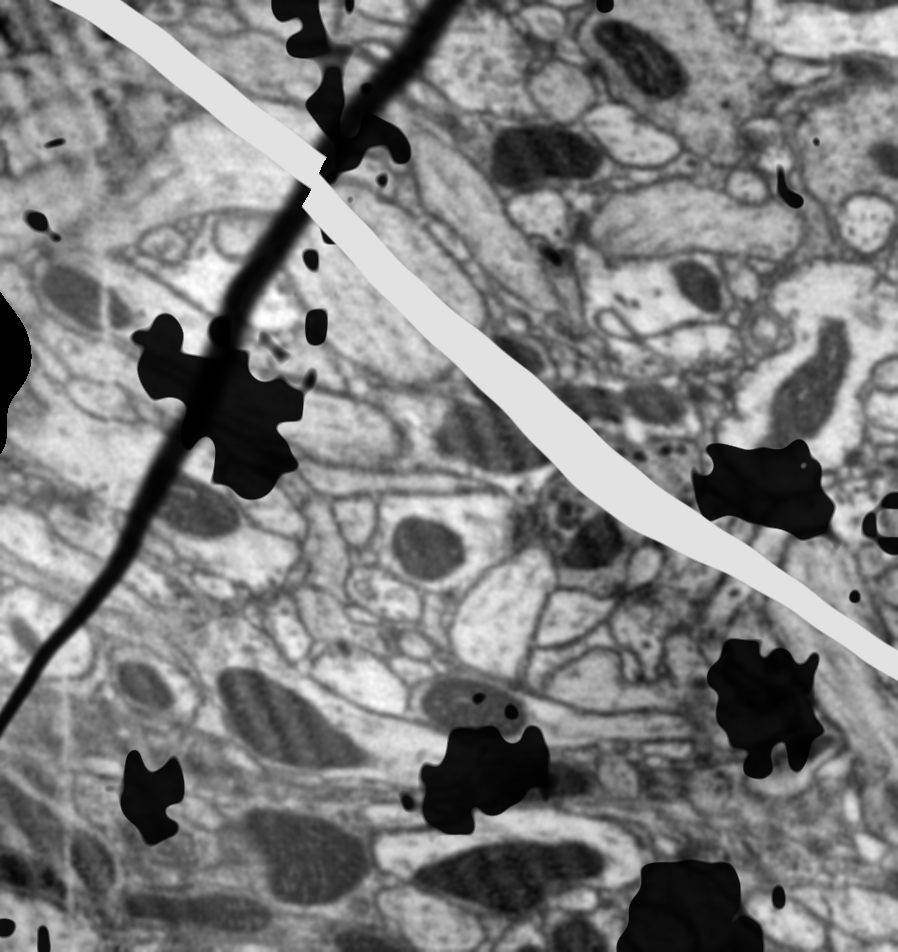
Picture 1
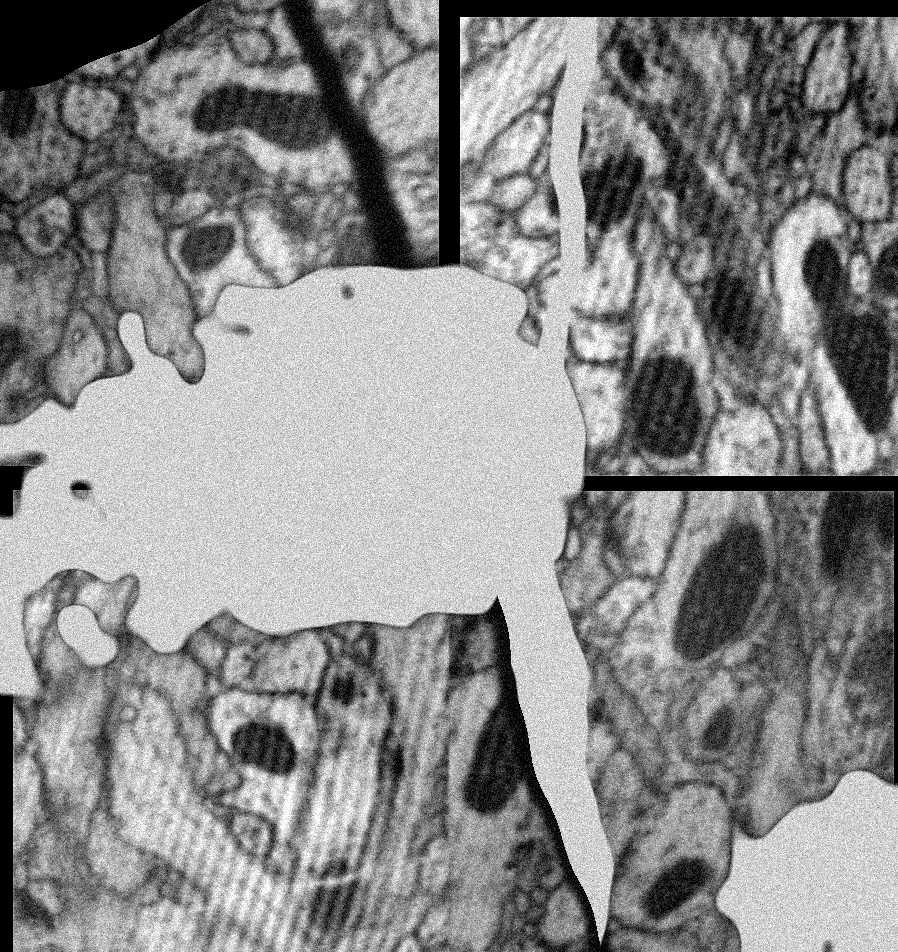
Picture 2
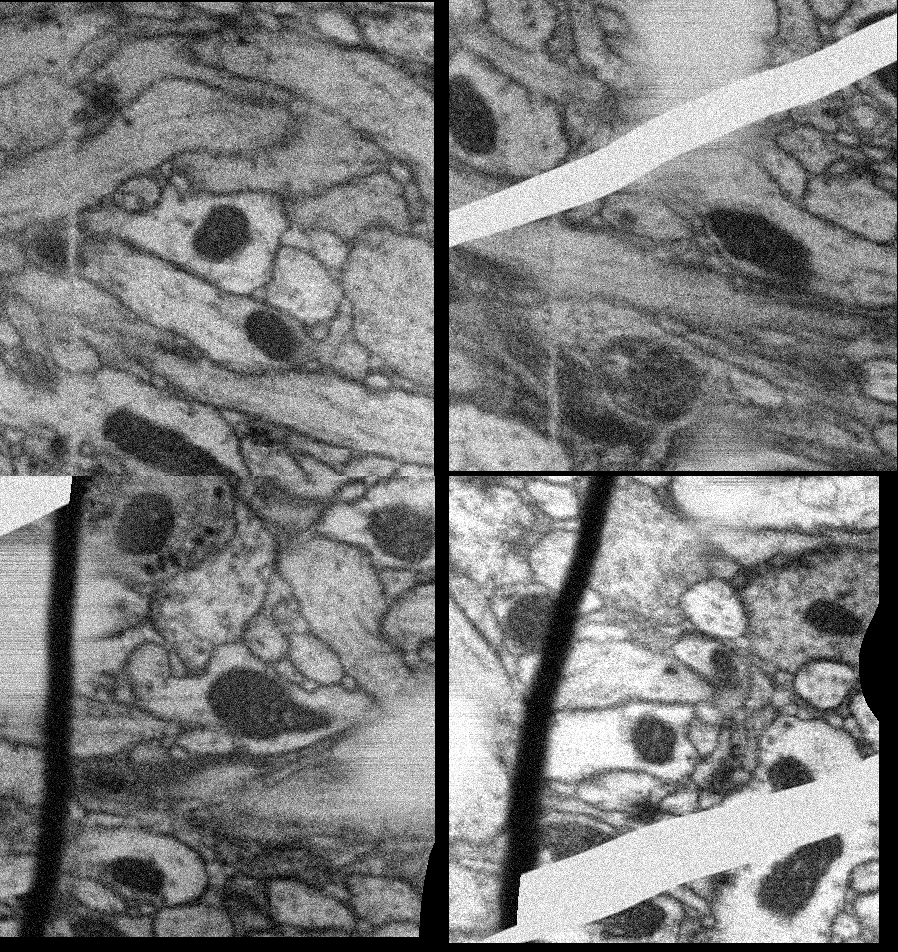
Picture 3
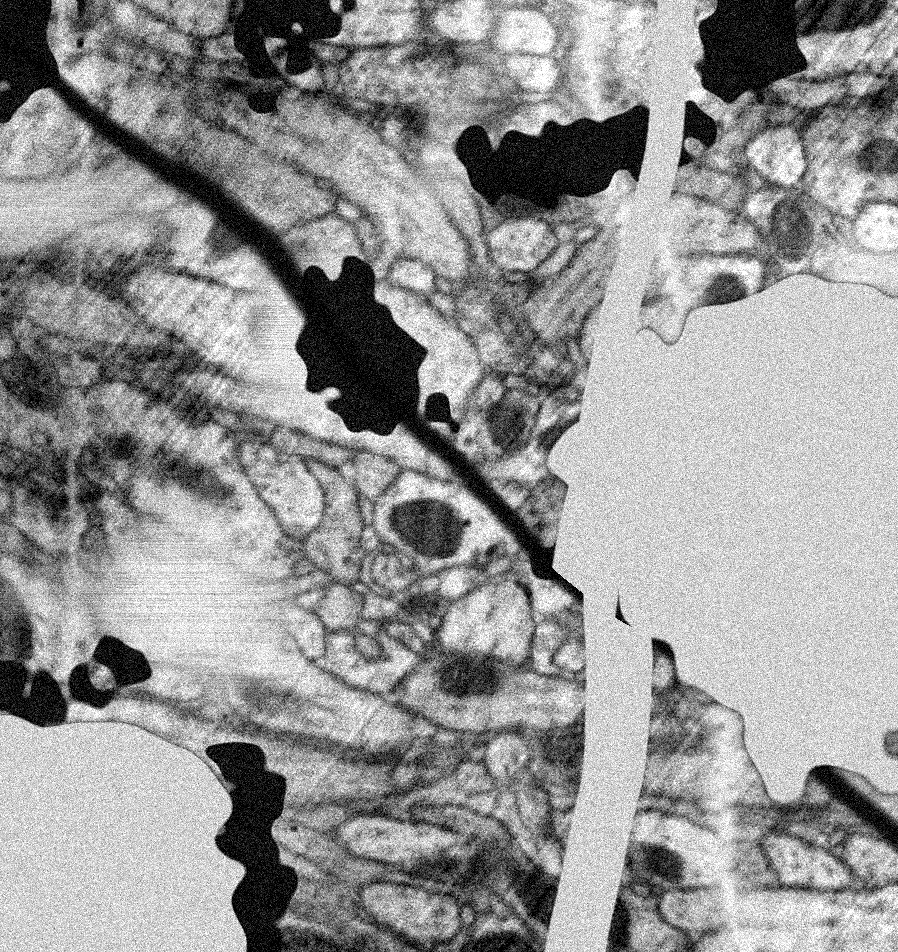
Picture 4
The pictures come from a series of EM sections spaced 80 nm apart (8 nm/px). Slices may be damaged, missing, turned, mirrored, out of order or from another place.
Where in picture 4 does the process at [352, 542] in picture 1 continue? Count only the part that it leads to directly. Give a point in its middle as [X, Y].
[374, 474]

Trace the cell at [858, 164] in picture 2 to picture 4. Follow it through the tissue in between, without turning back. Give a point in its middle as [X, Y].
[699, 912]

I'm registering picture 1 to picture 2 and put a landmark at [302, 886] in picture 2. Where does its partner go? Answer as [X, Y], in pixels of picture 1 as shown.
[103, 275]

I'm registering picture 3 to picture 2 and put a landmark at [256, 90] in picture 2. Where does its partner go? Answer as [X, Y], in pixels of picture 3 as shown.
[826, 869]

